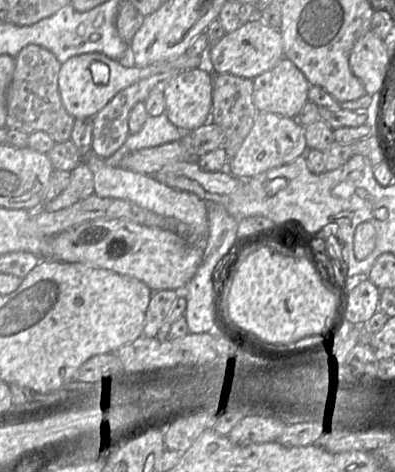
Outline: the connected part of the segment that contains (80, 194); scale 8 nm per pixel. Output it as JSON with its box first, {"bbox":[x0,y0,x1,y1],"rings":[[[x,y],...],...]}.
{"bbox":[41,161,93,212],"rings":[[[81,161],[71,171],[71,182],[66,189],[53,200],[44,202],[41,208],[49,212],[59,211],[72,206],[78,201],[84,200],[93,193],[93,173],[88,165],[84,161]]]}

